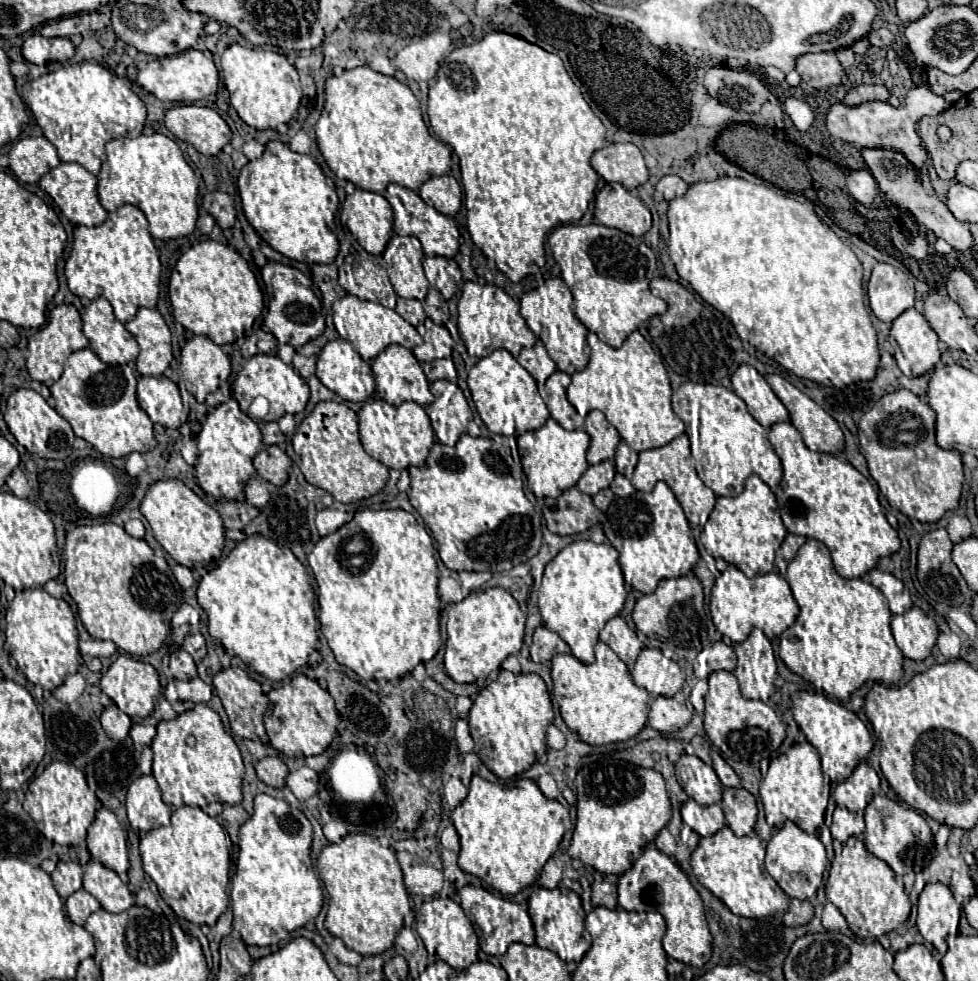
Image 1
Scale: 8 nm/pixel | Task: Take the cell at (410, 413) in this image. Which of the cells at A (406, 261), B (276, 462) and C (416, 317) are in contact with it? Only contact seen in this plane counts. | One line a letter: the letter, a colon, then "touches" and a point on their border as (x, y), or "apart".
A: apart
B: apart
C: apart

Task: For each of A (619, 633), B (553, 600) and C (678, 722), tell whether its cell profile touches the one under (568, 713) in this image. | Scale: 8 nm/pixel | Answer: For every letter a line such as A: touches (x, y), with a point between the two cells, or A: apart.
A: touches (616, 654)
B: touches (581, 661)
C: touches (648, 710)

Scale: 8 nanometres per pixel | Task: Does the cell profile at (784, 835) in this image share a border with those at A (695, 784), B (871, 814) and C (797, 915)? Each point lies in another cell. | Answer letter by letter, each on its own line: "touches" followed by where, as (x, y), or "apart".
A: apart
B: apart
C: touches (801, 899)

